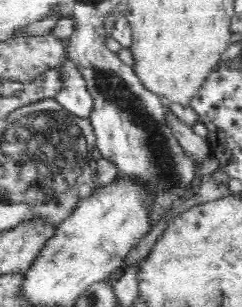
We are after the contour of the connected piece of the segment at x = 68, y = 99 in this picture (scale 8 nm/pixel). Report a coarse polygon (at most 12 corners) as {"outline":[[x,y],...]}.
{"outline":[[62,40],[66,60],[56,101],[74,115],[89,118],[92,95]]}

